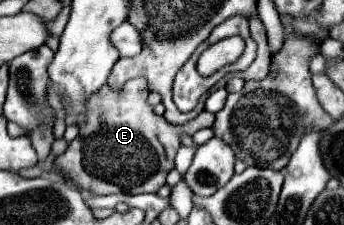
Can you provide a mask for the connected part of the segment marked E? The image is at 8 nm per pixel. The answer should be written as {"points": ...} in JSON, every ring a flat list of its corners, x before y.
{"points":[[136,77,128,81,122,89,112,89,110,85,102,85,100,91,88,97,86,101,86,121,80,125,80,135,70,143,64,155,60,155,54,163,54,169,66,175,72,183,76,183,82,191,92,191,94,195,110,195,110,193,156,193,164,183,170,169,174,169,174,155,180,147,182,133,194,135,204,127,214,125,214,115,202,111,196,119,184,125,172,125,164,117,156,115,148,105,148,81,144,77]]}

